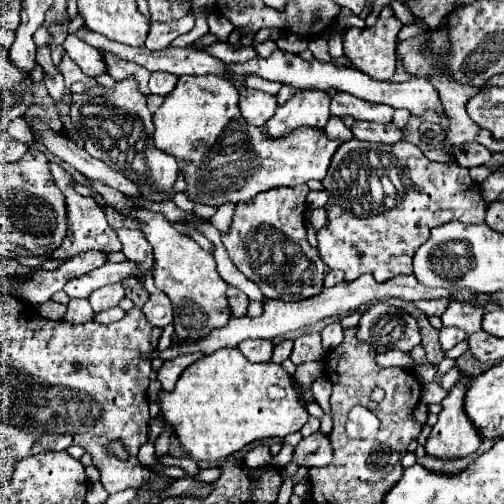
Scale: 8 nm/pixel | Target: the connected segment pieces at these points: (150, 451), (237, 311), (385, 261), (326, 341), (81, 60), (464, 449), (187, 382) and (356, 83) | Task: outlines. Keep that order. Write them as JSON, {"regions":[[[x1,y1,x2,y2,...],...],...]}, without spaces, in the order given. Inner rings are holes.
{"regions":[[[152,442,142,444,142,448,140,448,140,452,138,452,138,460,140,460,142,464,156,466,156,458,154,458,154,444,152,444]],[[228,286,226,290,226,298,230,300,230,312,232,316,246,316,246,308,248,308,248,296,244,292,240,292,234,286]],[[352,138,344,142,334,154,322,184,324,190,328,190,330,200,326,204,328,222,318,230,318,252,328,268,344,272,346,282,356,280,360,274,372,274,378,282,400,274,412,274,412,256,428,240,430,228,450,220,482,224,486,218,484,206,488,204,466,168,460,168,456,162,432,162,406,140,396,144,378,144]],[[340,322,328,324,328,326,320,332,320,336,322,336,322,348,324,348,326,352,334,350,334,348,342,342,342,326,340,326]],[[66,36,66,40,62,42,62,48,80,66,80,70,86,76,98,76,106,72,102,54,96,48,90,48,90,44,86,44,84,40,78,40,78,36]],[[460,378,456,386,450,390,450,396,442,400,442,412,438,414,438,422,432,428,426,454,440,460,454,460,470,456,480,446,480,434,474,424,464,414,464,394,470,378]],[[238,348,216,350,202,360,190,364,176,382,172,392,160,392,162,416,174,426,174,432,184,446,184,450,194,460,218,462,220,458,232,456,242,450,246,444,264,440,264,438,284,438,290,432,298,432,308,422,306,404,296,392,288,372,274,362,248,362]],[[274,50,268,58,254,56,254,60,246,64,226,64,226,70,230,76,248,76,256,74,264,80,270,82,280,82,286,86,292,86,296,90,336,90,336,92,348,92,352,96,358,96,366,102,372,104,388,104,392,108,406,108,412,116,424,116,426,110,434,110,438,116,444,116,444,108,438,96,438,90,430,84,428,78,410,78,406,82,380,82,374,80,360,70,352,66,336,66,332,62,318,62,318,60,302,60,298,54,284,52,284,50]]]}

